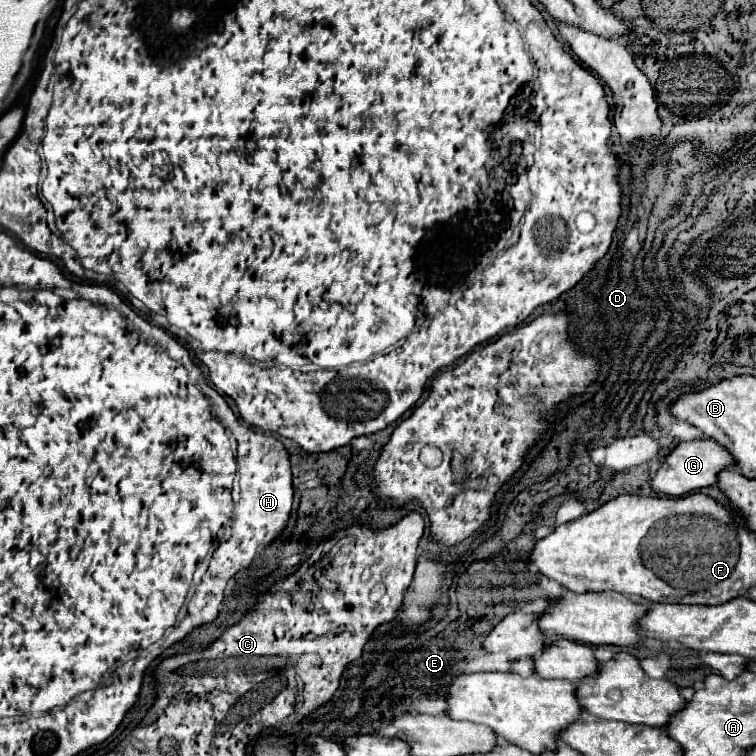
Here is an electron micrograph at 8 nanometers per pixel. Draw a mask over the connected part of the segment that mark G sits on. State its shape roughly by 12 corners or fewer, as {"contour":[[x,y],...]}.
{"contour":[[714,440],[678,442],[650,478],[682,496],[716,484],[732,456]]}

